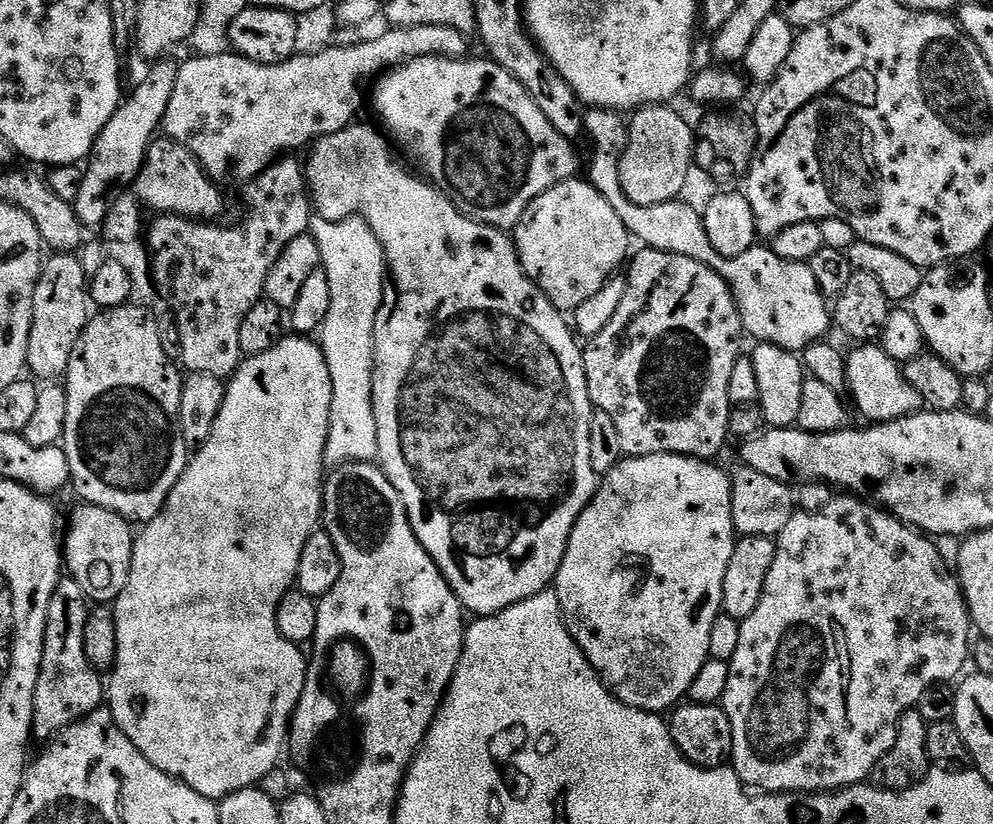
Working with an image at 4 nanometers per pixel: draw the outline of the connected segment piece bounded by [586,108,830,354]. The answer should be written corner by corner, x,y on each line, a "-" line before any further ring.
592,108
586,116
586,132
589,137
592,135
592,148
596,151
592,156
590,183
602,194
602,198
606,198
606,202
610,202
610,206
614,206
614,214
622,218
633,241
641,240
644,248
694,258
694,262
702,262
714,269
732,287
745,333
751,339
753,336
753,341
767,342
800,354
811,344
827,337
824,335
828,332
828,324
830,328
830,304
820,293
818,282
814,282
814,274
807,264
786,262
768,246
753,246
746,250
746,254
738,254
728,260
711,246
701,209
687,204
684,198
649,208
630,202
622,190
620,165
616,163
628,145
625,117
608,108

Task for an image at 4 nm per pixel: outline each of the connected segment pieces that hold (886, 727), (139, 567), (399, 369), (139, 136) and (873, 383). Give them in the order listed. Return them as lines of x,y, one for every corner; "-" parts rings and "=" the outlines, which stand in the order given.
851,494
833,495
832,501
817,512
797,511
790,522
782,526
775,542
774,563
770,565
770,574
766,574
762,598
758,606
754,606
754,614
742,621
738,650
734,650
734,658
728,661
730,682
726,682
722,707
730,718
732,731
731,767
740,775
741,784
764,794
834,792
865,783
875,773
876,763
886,754
886,750
894,746
896,725
900,723
902,714
913,711
918,698
922,698
930,686
955,681
965,671
964,664
966,668
969,663
970,617
959,579
950,568
948,573
939,550
932,545
935,543
927,535
921,534
903,520
897,520
891,512
=
288,334
280,339
276,345
270,350
266,350
266,354
258,354
257,356
247,357
237,368
235,374
227,381
224,389
224,401
222,402
222,410
218,410
218,418
214,422
214,430
210,434
210,438
206,443
201,444
199,448
191,453
188,465
184,467
182,478
178,478
178,482
174,486
174,490
170,490
170,494
166,498
166,502
162,506
162,510
154,517
153,520
147,521
143,525
144,528
135,533
132,542
132,561
130,562
130,578
126,578
126,586
122,590
122,594
114,602
114,611
116,613
116,625
118,626
118,654
116,655
116,667
110,673
110,683
106,688
106,707
112,711
112,717
117,726
119,726
126,734
126,738
130,738
130,742
134,742
136,749
146,757
151,764
158,770
162,770
166,774
170,774
175,780
181,780
182,783
190,785
198,794
202,794
206,798
217,802
229,796
231,792
237,792
243,788
250,788
259,785
263,776
277,768
281,763
280,755
286,752
286,741
288,738
288,729
292,716
296,712
298,702
302,698
302,690
306,678
310,675
310,660
303,656
301,645
290,642
286,638
282,638
282,630
278,630
278,602
282,602
282,598
287,592
293,591
296,583
296,575
298,574
298,561
302,559
302,549
306,547
308,539
315,534
321,527
322,513
324,511
324,482
326,479
326,442
328,441
328,423
330,422
330,414
332,413
332,379
330,378
330,366
326,366
326,358
324,350
320,347
315,339
309,338
304,334
=
353,122
353,123
351,123
351,124
349,124
349,125
348,125
348,127
347,127
347,128
343,128
343,129
342,129
342,130
338,130
338,131
337,131
337,132
335,132
335,133
334,133
334,134
330,134
330,135
329,135
329,136
324,136
324,137
323,137
323,138
322,138
322,139
321,139
321,140
318,140
318,141
315,141
315,143
313,143
313,144
312,144
312,145
311,145
311,148
310,148
310,153
311,153
311,152
312,152
312,157
310,157
310,158
309,158
309,160
308,160
308,164
307,164
307,160
306,160
306,179
307,179
307,181
308,181
308,190
309,190
309,193
310,193
310,199
311,199
311,201
312,201
312,206
313,206
313,209
315,209
315,211
316,211
316,212
317,212
317,213
320,213
320,214
331,214
331,215
332,215
332,216
333,216
333,217
336,217
336,218
343,218
343,217
346,217
346,216
355,216
355,215
357,215
357,216
361,216
361,218
363,218
363,219
364,219
364,221
366,221
366,223
367,223
367,224
368,224
368,225
369,225
369,226
370,226
370,230
374,230
374,234
375,234
375,235
376,235
376,237
377,237
377,238
378,238
378,242
379,242
379,243
380,243
380,244
381,244
381,245
382,245
382,246
383,246
383,248
384,248
384,258
385,258
385,261
386,261
386,264
387,264
387,267
388,267
388,269
387,269
387,272
386,272
386,276
387,276
387,279
388,279
388,280
389,280
389,281
390,281
390,283
389,283
389,284
388,284
388,285
387,285
387,287
385,287
385,290
384,290
384,301
383,301
383,302
382,302
382,306
381,306
381,307
380,307
380,309
379,309
379,310
378,310
378,314
377,314
377,315
376,315
376,325
375,325
375,326
374,326
374,334
373,334
373,335
372,335
372,337
373,337
373,338
374,338
374,358
375,358
375,359
376,359
376,363
375,363
375,364
373,364
373,365
372,365
372,405
373,405
373,406
374,406
374,422
375,422
375,423
376,423
376,425
377,425
377,426
378,426
378,446
377,446
377,447
376,447
376,454
377,454
377,457
378,457
378,464
379,464
379,467
381,467
381,468
383,468
383,469
384,469
384,473
385,473
385,474
386,474
386,478
387,478
387,479
388,479
388,481
390,481
390,483
392,483
392,485
393,485
393,486
394,486
394,490
398,490
398,494
399,494
399,495
400,495
400,497
401,497
401,498
402,498
402,502
403,502
403,503
404,503
404,509
405,509
405,510
406,510
406,514
407,514
407,515
408,515
408,521
409,521
409,522
410,522
410,526
411,526
411,527
412,527
412,529
413,529
413,530
414,530
414,534
415,534
415,535
416,535
416,537
417,537
417,538
418,538
418,542
422,542
422,546
423,546
423,547
424,547
424,549
425,549
425,550
426,550
426,554
430,554
430,558
431,558
431,559
432,559
432,560
433,560
433,562
434,562
434,563
435,563
435,564
436,564
436,565
437,565
437,566
439,566
439,568
440,568
440,572
441,572
441,574
442,574
442,575
443,575
443,576
444,576
444,577
445,577
445,578
446,578
446,582
447,582
447,583
448,583
448,584
449,584
449,586
450,586
450,587
452,587
452,589
453,589
453,590
454,590
454,594
455,594
455,595
456,595
456,596
457,596
457,598
459,598
459,600
460,600
460,605
462,605
462,607
464,607
464,611
465,611
465,613
468,613
468,614
471,614
471,615
472,615
472,616
473,616
473,617
476,617
476,618
479,618
479,617
481,617
481,616
493,616
493,615
494,615
494,614
498,614
498,613
499,613
499,612
501,612
501,611
502,611
502,610
506,610
506,609
507,609
507,608
509,608
509,607
510,607
510,606
514,606
514,605
515,605
515,604
517,604
517,603
518,603
518,602
522,602
522,601
523,601
523,600
525,600
525,599
526,599
526,598
534,598
534,594
538,594
538,593
539,593
539,592
542,592
542,591
545,591
545,589
547,589
547,588
548,588
548,587
549,587
549,585
551,585
551,584
552,584
552,583
553,583
553,581
555,581
555,579
556,579
556,575
557,575
557,574
558,574
558,570
559,570
559,569
560,569
560,567
561,567
561,566
562,566
562,558
563,558
563,557
564,557
564,555
565,555
565,554
566,554
566,546
567,546
567,545
568,545
568,539
569,539
569,538
570,538
570,534
571,534
571,533
572,533
572,528
573,528
573,527
574,527
574,525
575,525
575,524
576,524
576,519
577,519
577,518
578,518
578,517
579,517
579,516
580,516
580,515
581,515
581,514
583,514
583,513
584,513
584,507
586,507
586,505
587,505
587,504
589,504
589,502
590,502
590,501
592,501
592,497
593,497
593,496
595,496
595,495
596,495
596,490
597,490
597,487
598,487
598,477
597,477
597,475
596,475
596,471
595,471
595,470
594,470
594,466
590,466
590,418
591,418
591,417
592,417
592,413
593,413
593,411
594,411
594,409
593,409
593,407
592,407
592,399
591,399
591,398
590,398
590,394
589,394
589,393
588,393
588,387
587,387
587,386
586,386
586,374
585,374
585,373
584,373
584,354
583,354
583,351
582,351
582,348
581,348
581,345
580,345
580,344
579,344
579,343
578,343
578,344
577,344
577,345
576,345
576,340
577,340
577,337
576,337
576,336
575,336
575,335
574,335
574,332
573,332
573,329
572,329
572,328
571,328
571,327
570,327
570,324
569,324
569,321
568,321
568,324
567,324
567,322
566,322
566,321
564,321
564,320
567,320
567,319
566,319
566,316
565,316
565,313
563,313
563,312
561,312
561,311
560,311
560,309
559,309
559,308
555,308
555,306
554,306
554,305
552,305
552,303
551,303
551,302
550,302
550,298
546,298
546,294
545,294
545,293
544,293
544,292
543,292
543,290
541,290
541,289
540,289
540,287
538,287
538,286
537,286
537,284
536,284
536,283
534,283
534,282
533,282
533,280
531,280
531,278
530,278
530,277
528,277
528,275
527,275
527,274
525,274
525,272
524,272
524,271
523,271
523,270
522,270
522,262
521,262
521,261
520,261
520,259
519,259
519,258
518,258
518,254
517,254
517,253
516,253
516,241
515,241
515,239
513,239
513,237
512,237
512,236
511,236
511,235
509,235
509,233
508,233
508,232
507,232
507,231
504,231
504,230
501,230
501,229
499,229
499,228
492,228
492,227
490,227
490,226
489,226
489,225
488,225
488,224
483,224
483,223
482,223
482,222
478,222
478,221
477,221
477,220
472,220
472,219
471,219
471,218
470,218
470,217
469,217
469,216
463,216
463,214
462,214
462,213
460,213
460,212
459,212
459,210
457,210
457,208
456,208
456,207
454,207
454,205
452,205
452,204
451,204
451,202
450,202
450,201
448,201
448,200
447,200
447,198
446,198
446,197
445,197
445,196
444,196
444,193
443,193
443,192
441,192
441,191
440,191
440,189
439,189
439,188
437,188
437,187
436,187
436,185
435,185
435,184
433,184
433,183
431,183
431,182
429,182
429,181
428,181
428,180
427,180
427,179
425,179
425,177
424,177
424,176
423,176
423,175
420,175
420,174
417,174
417,173
416,173
416,172
415,172
415,171
413,171
413,172
414,172
414,173
412,173
412,172
408,172
408,168
407,168
407,166
406,166
406,165
404,165
404,164
403,164
403,162
402,162
402,161
400,161
400,160
396,160
396,156
395,156
395,154
394,154
394,153
392,153
392,148
393,148
393,145
392,145
392,144
391,144
391,143
390,143
390,140
389,140
389,137
388,137
388,136
387,136
387,135
385,135
385,133
384,133
384,132
383,132
383,131
381,131
381,129
380,129
380,128
379,128
379,127
376,127
376,128
377,128
377,129
376,129
376,128
371,128
371,126
370,126
370,125
368,125
368,124
360,124
360,123
361,123
361,122
=
160,58
153,63
155,65
149,70
142,84
133,90
129,99
127,97
121,103
95,140
84,166
82,189
73,203
80,223
86,228
91,226
98,228
103,225
110,203
110,198
106,194
116,186
117,188
130,186
144,164
148,147
164,121
166,107
169,106
174,84
177,82
179,61
168,59
172,58
=
868,342
863,346
856,346
846,356
846,374
848,375
847,391
852,391
852,400
856,408
865,416
865,421
872,424
885,424
898,418
906,418
921,411
925,407
918,390
910,386
904,377
904,369
890,354
886,354
883,347

